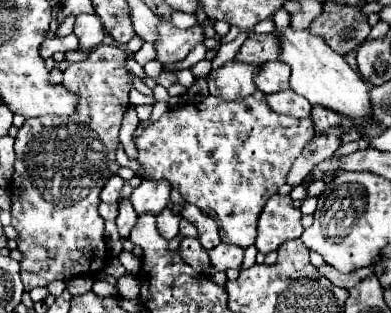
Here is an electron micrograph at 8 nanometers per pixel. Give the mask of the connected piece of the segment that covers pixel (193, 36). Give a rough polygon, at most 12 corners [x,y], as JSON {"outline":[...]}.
{"outline":[[161,18],[155,42],[157,60],[165,66],[183,60],[205,40],[203,28],[213,18],[179,30]]}

